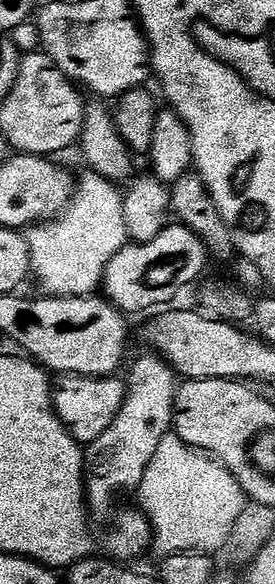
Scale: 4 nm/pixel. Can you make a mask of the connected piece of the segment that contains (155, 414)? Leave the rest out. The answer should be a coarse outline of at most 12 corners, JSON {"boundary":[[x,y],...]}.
{"boundary":[[148,353],[84,451],[87,510],[140,487],[171,432],[179,378]]}

